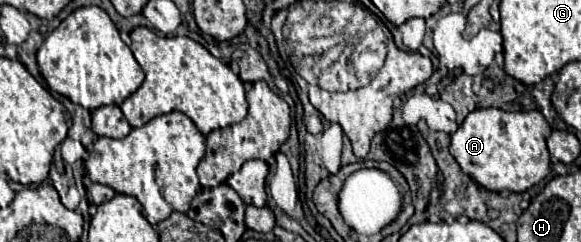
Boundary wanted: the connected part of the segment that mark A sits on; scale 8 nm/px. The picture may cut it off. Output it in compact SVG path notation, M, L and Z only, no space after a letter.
M476 109L452 135L450 153L462 173L480 187L488 191L506 189L522 193L550 173L550 155L544 139L546 127L548 123L540 111L508 113L502 109Z

